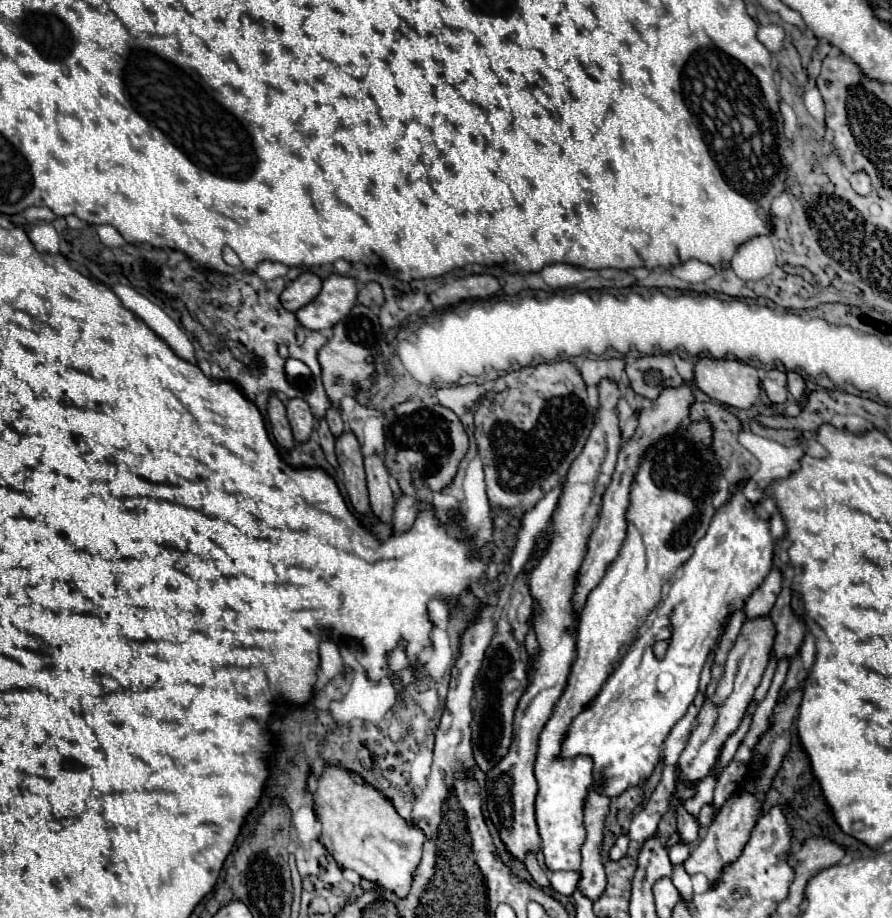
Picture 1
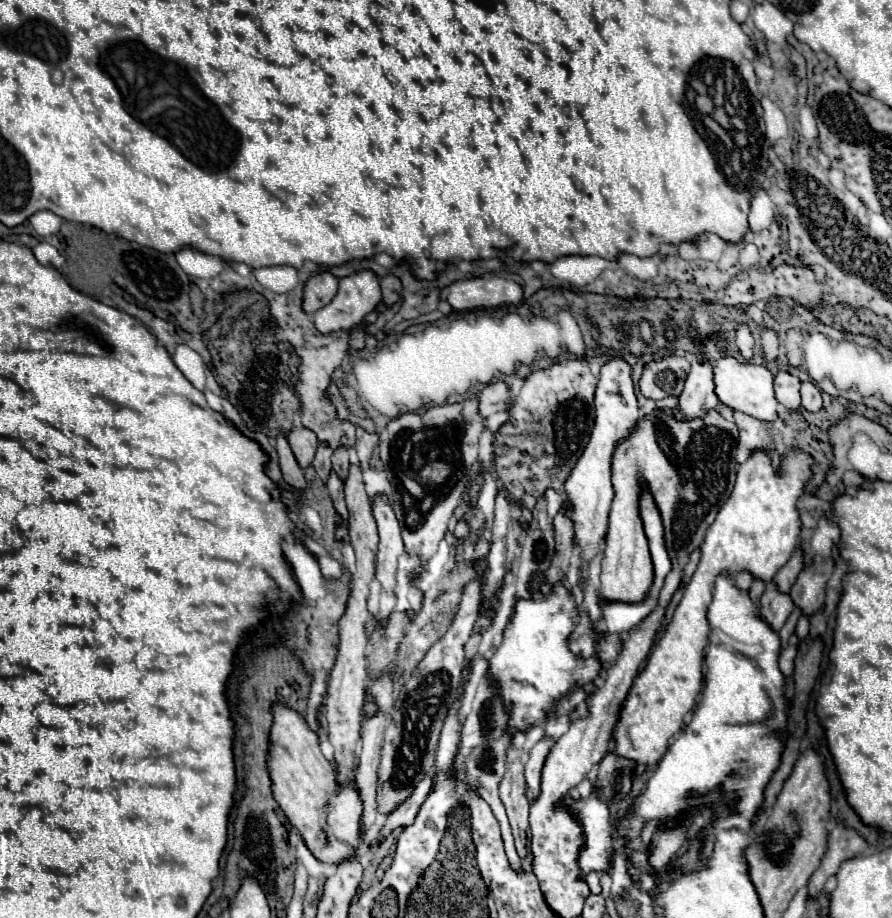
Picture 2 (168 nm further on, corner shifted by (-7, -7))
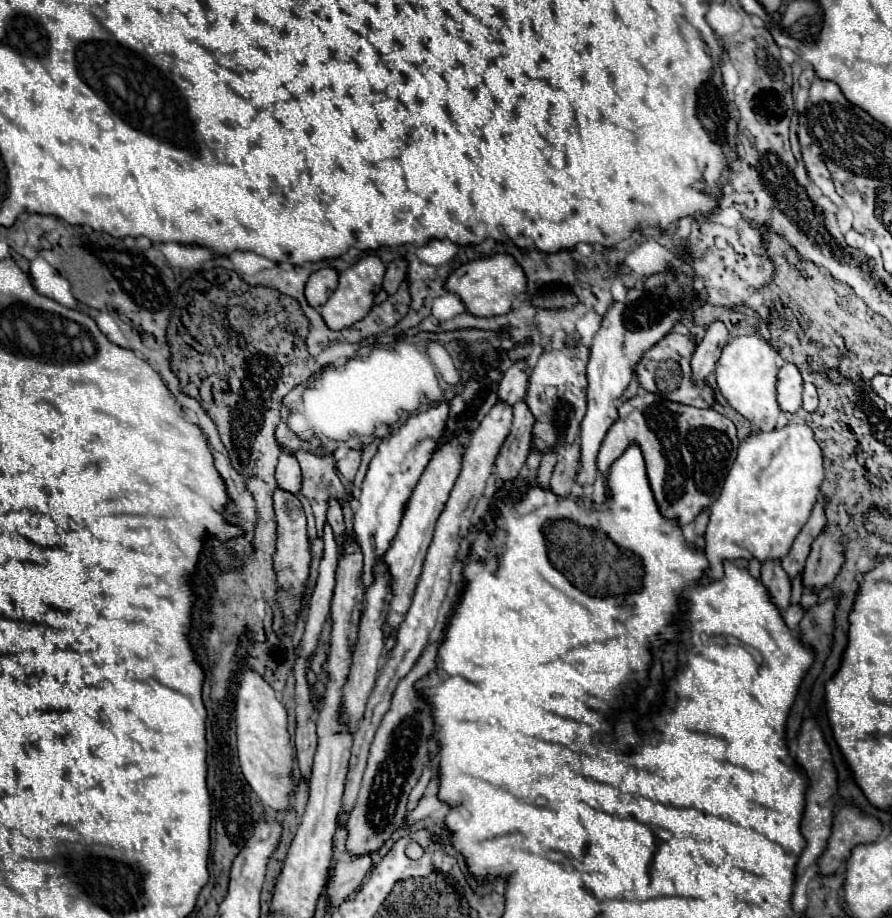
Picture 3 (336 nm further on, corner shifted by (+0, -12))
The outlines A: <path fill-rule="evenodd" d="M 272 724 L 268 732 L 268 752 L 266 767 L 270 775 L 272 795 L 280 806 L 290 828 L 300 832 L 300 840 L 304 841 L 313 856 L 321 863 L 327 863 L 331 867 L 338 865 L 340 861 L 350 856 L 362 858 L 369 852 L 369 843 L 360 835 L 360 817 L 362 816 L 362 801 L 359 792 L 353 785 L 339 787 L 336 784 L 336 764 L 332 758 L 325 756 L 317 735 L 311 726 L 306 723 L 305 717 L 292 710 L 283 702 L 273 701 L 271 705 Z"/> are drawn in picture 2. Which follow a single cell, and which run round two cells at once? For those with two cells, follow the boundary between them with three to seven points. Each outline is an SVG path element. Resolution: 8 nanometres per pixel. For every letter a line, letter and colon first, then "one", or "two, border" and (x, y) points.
A: one

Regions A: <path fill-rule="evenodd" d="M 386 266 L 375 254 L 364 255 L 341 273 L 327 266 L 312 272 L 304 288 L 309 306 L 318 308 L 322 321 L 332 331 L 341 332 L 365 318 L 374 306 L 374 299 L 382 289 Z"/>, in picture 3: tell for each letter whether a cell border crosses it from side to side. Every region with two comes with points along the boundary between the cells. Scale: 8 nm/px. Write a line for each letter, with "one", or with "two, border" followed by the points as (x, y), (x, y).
A: two, border (339, 273), (333, 292), (318, 308)

